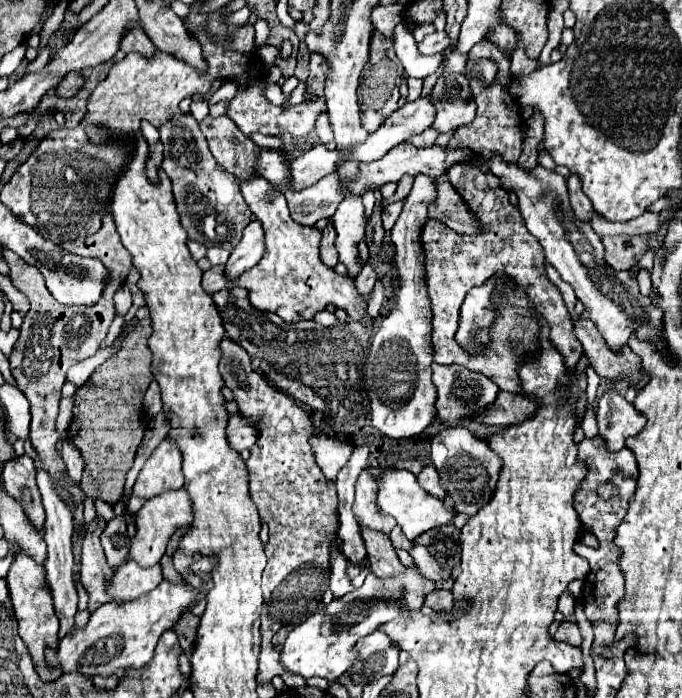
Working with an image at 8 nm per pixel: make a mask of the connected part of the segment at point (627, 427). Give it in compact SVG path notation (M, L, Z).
M606 391L598 401L598 433L608 441L610 451L620 451L626 437L642 429L646 417L634 409L622 395Z

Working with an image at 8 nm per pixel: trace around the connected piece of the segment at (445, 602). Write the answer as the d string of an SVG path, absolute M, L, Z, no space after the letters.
M432 591L424 597L424 605L428 605L430 609L434 611L440 611L440 613L448 613L452 611L452 605L454 605L454 597L452 597L452 591Z

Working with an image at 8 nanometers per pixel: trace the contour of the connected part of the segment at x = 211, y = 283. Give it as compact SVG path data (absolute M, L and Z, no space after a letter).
M210 267L206 273L204 273L204 279L202 279L202 289L206 293L214 293L218 289L224 287L224 277L222 277L222 267Z

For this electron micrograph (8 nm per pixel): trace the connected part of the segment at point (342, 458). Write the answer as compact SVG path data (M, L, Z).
M320 429L314 431L312 445L314 445L316 461L322 467L324 475L328 479L336 479L338 469L342 469L352 455L352 445L346 441L340 441L340 439L332 439L330 435L326 435Z

